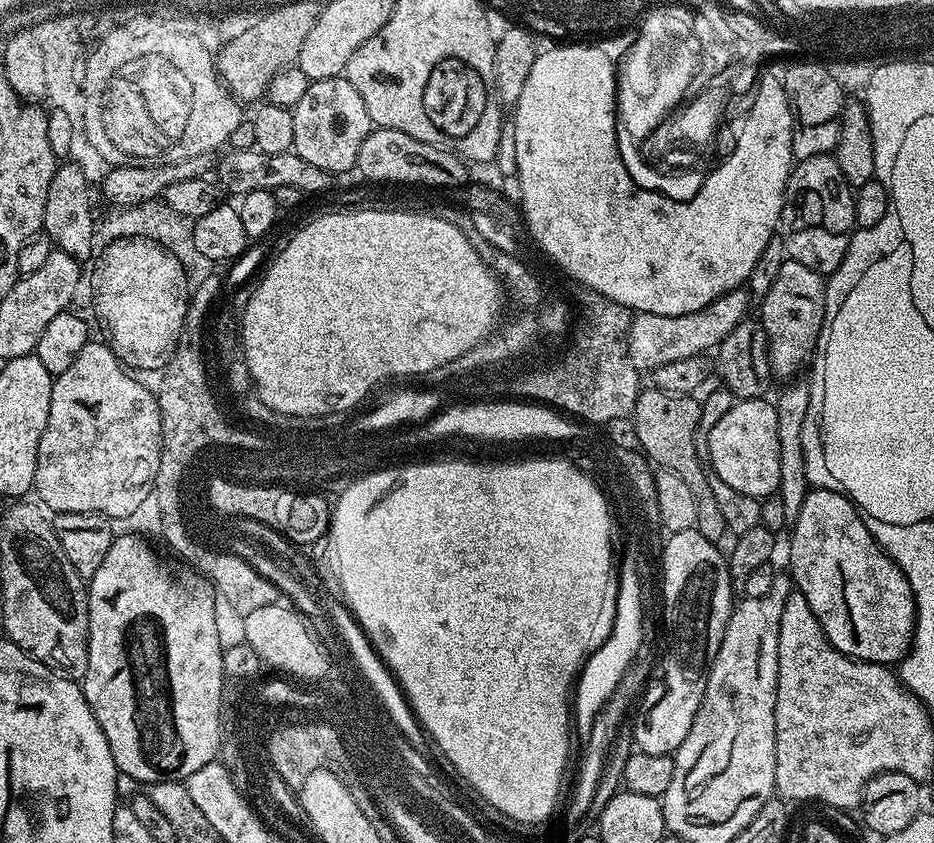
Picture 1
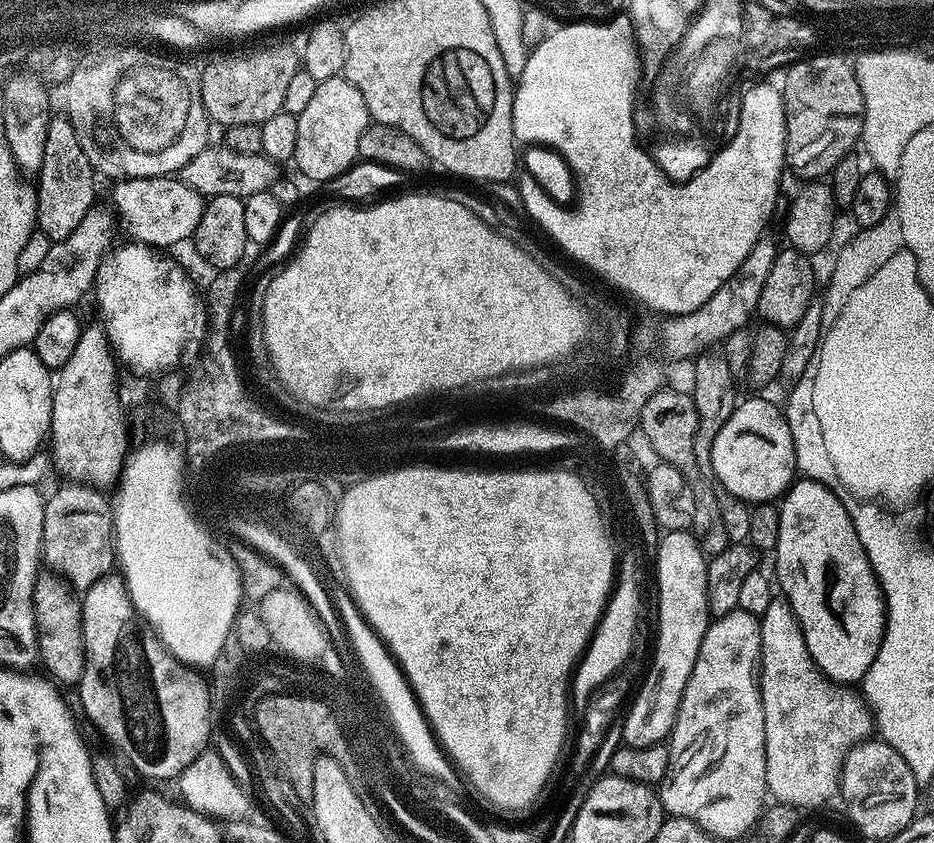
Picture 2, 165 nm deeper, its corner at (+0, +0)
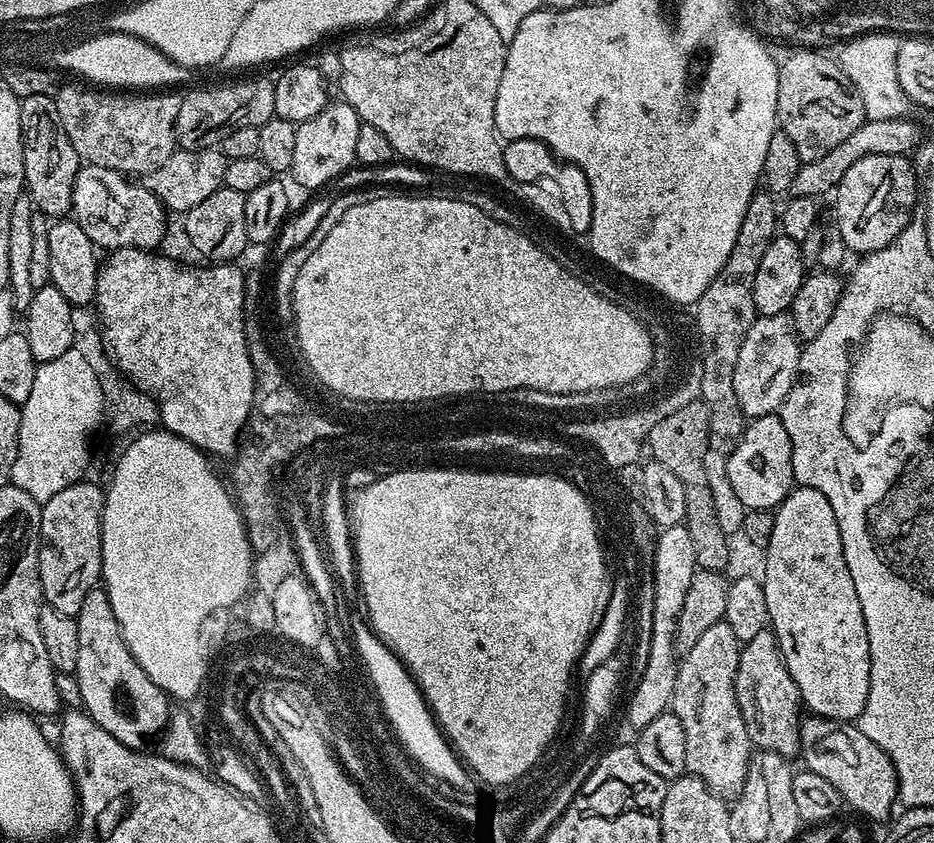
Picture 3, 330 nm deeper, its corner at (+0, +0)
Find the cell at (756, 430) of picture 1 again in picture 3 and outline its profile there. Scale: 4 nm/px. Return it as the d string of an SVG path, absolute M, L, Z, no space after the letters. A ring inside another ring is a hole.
M779 415L749 419L745 423L742 438L728 459L728 473L745 509L779 508L794 487L790 434L786 434L786 426L782 426Z

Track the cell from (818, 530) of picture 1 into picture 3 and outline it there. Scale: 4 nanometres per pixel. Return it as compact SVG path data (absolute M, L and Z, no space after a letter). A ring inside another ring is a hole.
M799 486L793 487L774 513L774 530L767 548L764 549L766 572L762 581L770 631L776 635L776 640L780 643L780 653L786 662L786 670L790 670L790 678L794 678L794 686L798 686L803 707L809 713L824 716L828 720L859 721L863 717L866 698L870 694L870 642L866 634L866 622L862 618L862 605L858 603L858 590L854 590L854 578L850 578L846 554L842 554L842 534L838 530L838 518L834 518L834 509L826 499L826 494L822 494L822 490Z

